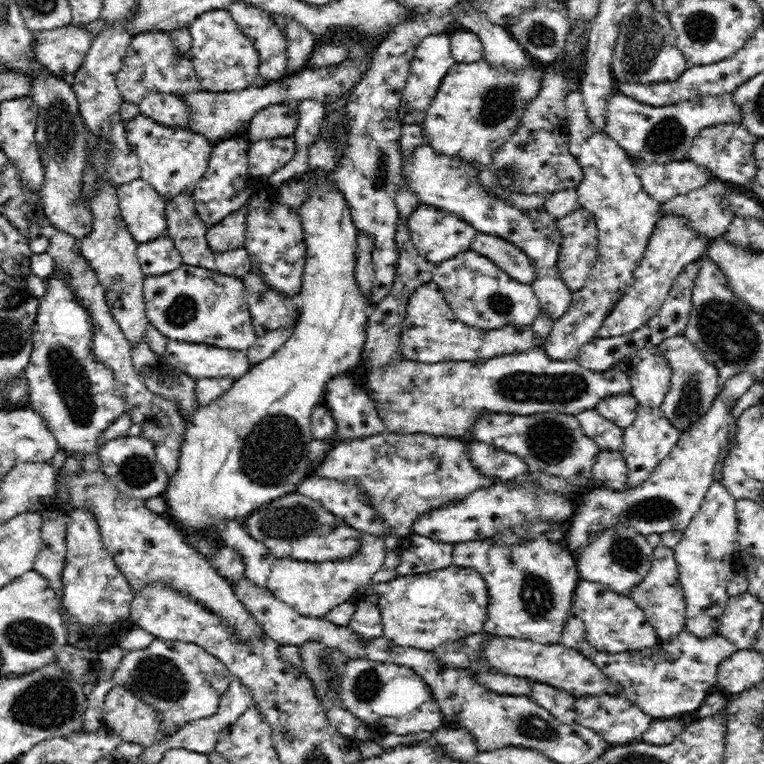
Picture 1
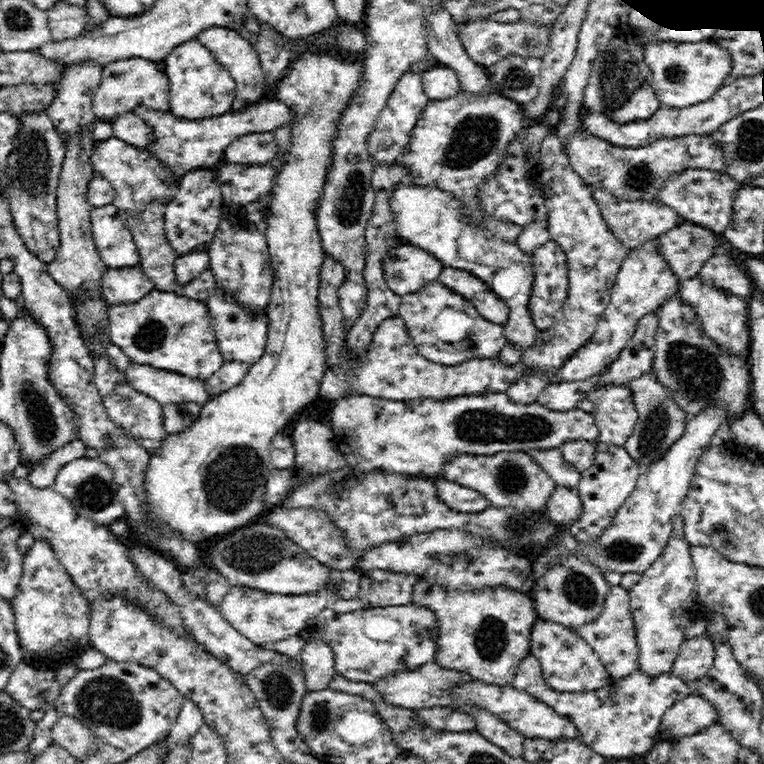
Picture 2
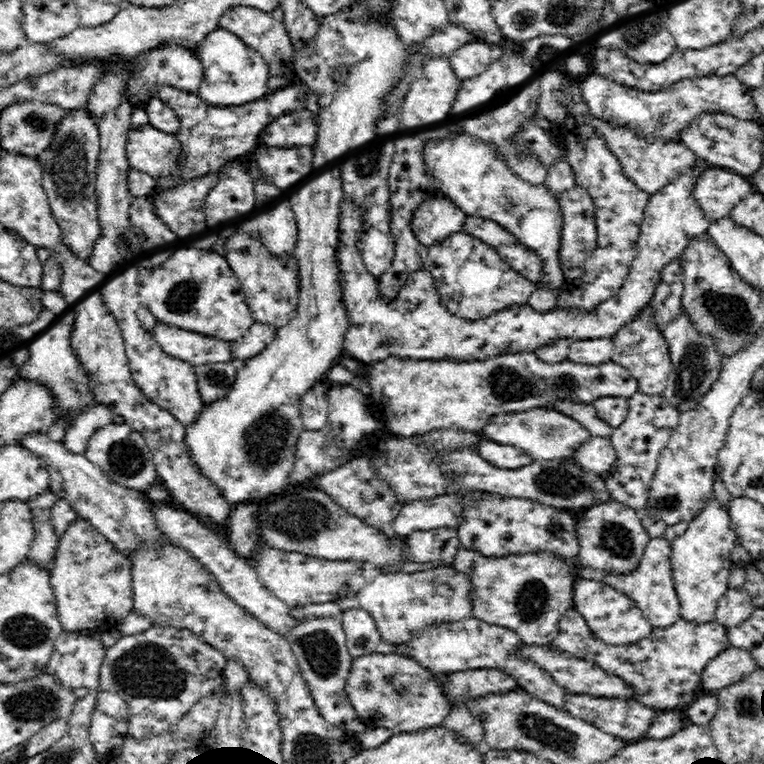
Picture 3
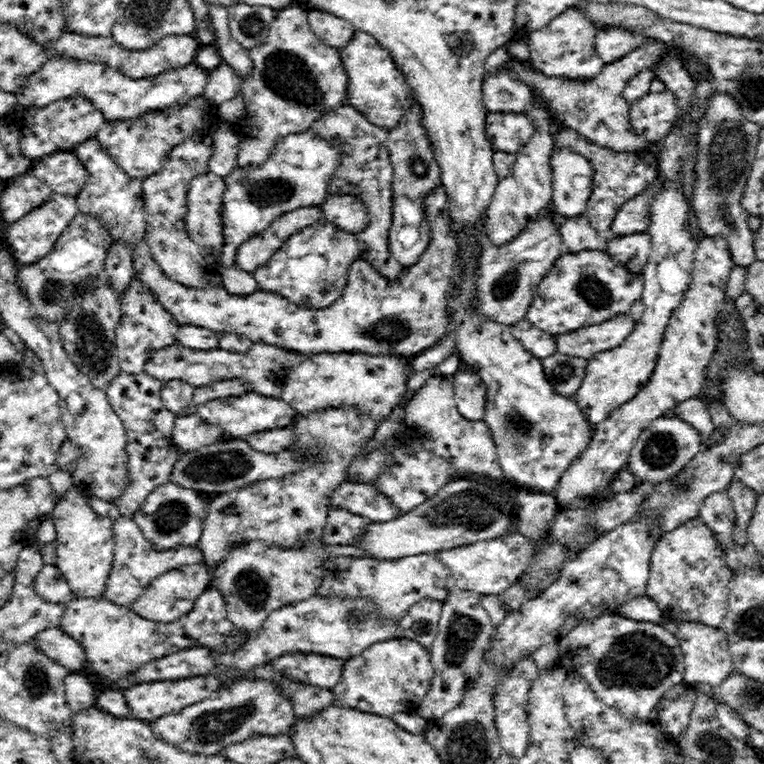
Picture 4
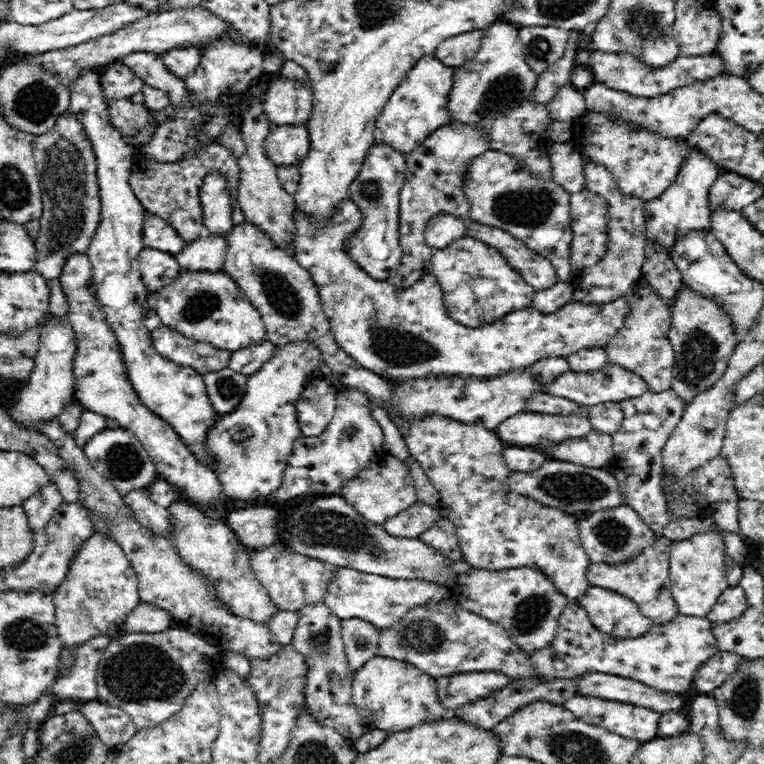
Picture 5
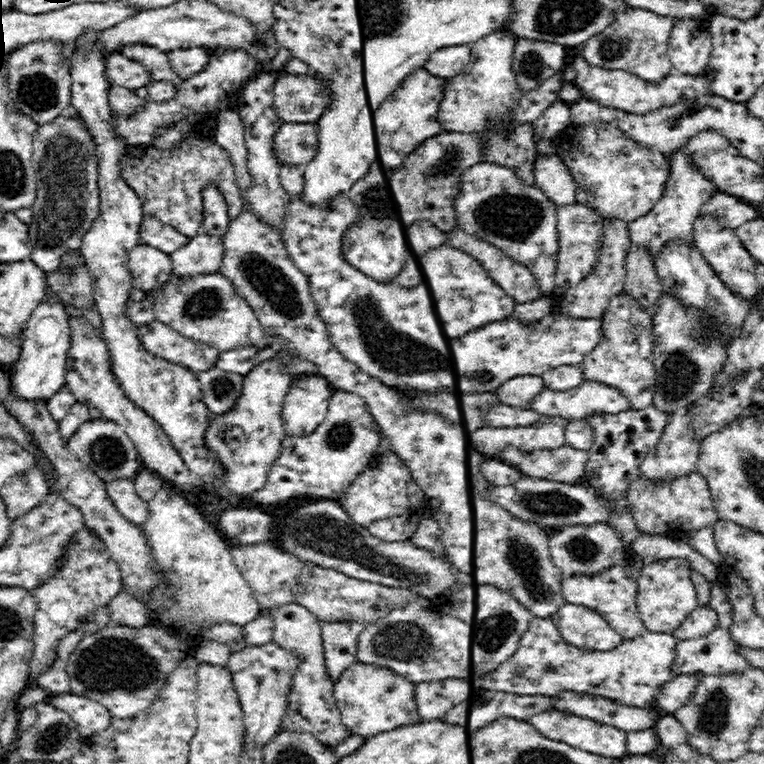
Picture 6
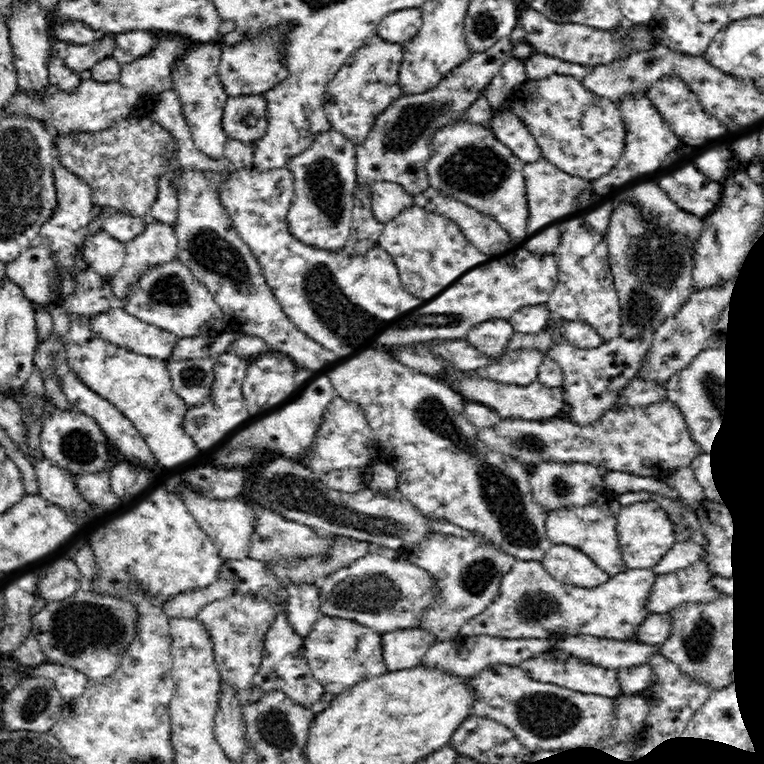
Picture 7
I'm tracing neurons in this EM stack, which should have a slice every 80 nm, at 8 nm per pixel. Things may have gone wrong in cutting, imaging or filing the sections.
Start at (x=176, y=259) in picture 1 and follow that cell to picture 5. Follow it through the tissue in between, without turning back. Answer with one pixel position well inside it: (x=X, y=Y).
(x=158, y=270)

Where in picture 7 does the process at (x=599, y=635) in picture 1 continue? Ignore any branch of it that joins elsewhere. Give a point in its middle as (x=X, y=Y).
(x=568, y=563)

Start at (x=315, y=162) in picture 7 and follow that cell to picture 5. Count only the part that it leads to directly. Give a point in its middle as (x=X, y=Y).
(x=374, y=246)

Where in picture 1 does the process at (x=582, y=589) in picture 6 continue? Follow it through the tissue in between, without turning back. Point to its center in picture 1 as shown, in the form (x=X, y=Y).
(x=659, y=593)

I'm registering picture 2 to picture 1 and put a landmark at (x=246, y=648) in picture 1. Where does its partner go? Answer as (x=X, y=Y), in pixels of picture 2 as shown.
(x=200, y=676)

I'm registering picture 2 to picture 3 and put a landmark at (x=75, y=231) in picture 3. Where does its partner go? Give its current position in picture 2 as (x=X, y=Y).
(x=37, y=239)

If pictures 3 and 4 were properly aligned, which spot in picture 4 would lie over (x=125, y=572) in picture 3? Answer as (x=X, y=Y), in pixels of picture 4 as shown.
(x=656, y=564)

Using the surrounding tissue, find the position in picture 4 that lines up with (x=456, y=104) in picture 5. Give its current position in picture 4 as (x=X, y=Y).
(x=335, y=85)

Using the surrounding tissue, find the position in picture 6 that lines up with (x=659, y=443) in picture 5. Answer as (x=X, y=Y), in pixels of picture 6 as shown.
(x=634, y=462)

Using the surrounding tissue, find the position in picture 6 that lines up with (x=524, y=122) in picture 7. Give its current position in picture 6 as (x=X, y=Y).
(x=562, y=164)

